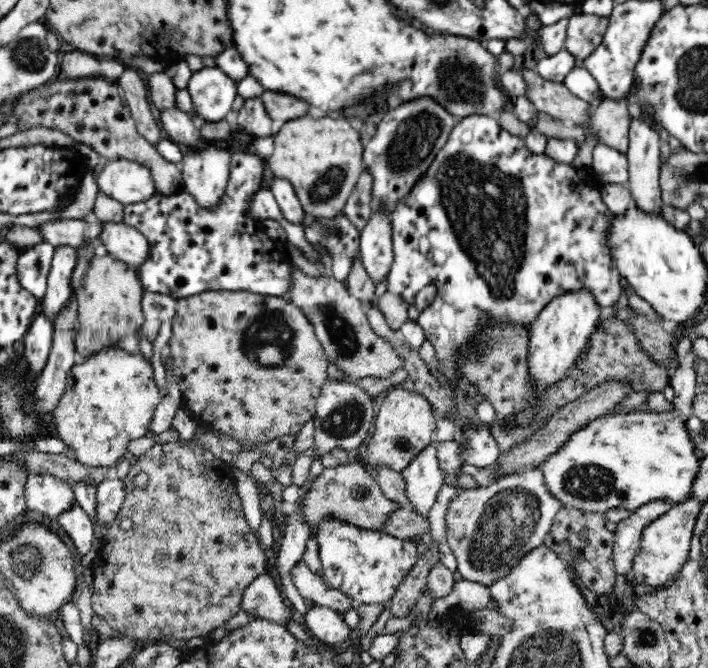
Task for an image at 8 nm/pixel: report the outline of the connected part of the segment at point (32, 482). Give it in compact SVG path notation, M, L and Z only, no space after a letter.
M30 473L24 495L32 516L58 517L77 504L73 488L50 474Z

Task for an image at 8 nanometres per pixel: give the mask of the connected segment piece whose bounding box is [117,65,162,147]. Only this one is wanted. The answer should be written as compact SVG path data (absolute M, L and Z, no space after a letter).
M128 65L117 79L117 84L123 94L123 102L135 120L138 133L155 147L162 139L162 130L152 116L149 98L146 97L147 90L141 75L136 73L135 67Z

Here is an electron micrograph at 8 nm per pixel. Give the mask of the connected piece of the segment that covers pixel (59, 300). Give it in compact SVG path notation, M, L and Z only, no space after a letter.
M57 247L47 278L46 294L40 299L39 312L43 312L50 322L56 322L60 310L68 304L72 296L72 274L78 262L77 250L73 247Z

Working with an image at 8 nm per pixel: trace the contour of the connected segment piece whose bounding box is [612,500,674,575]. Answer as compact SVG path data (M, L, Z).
M654 500L632 511L626 520L617 524L612 546L612 561L616 574L631 574L633 558L638 552L642 531L673 506L669 500Z

